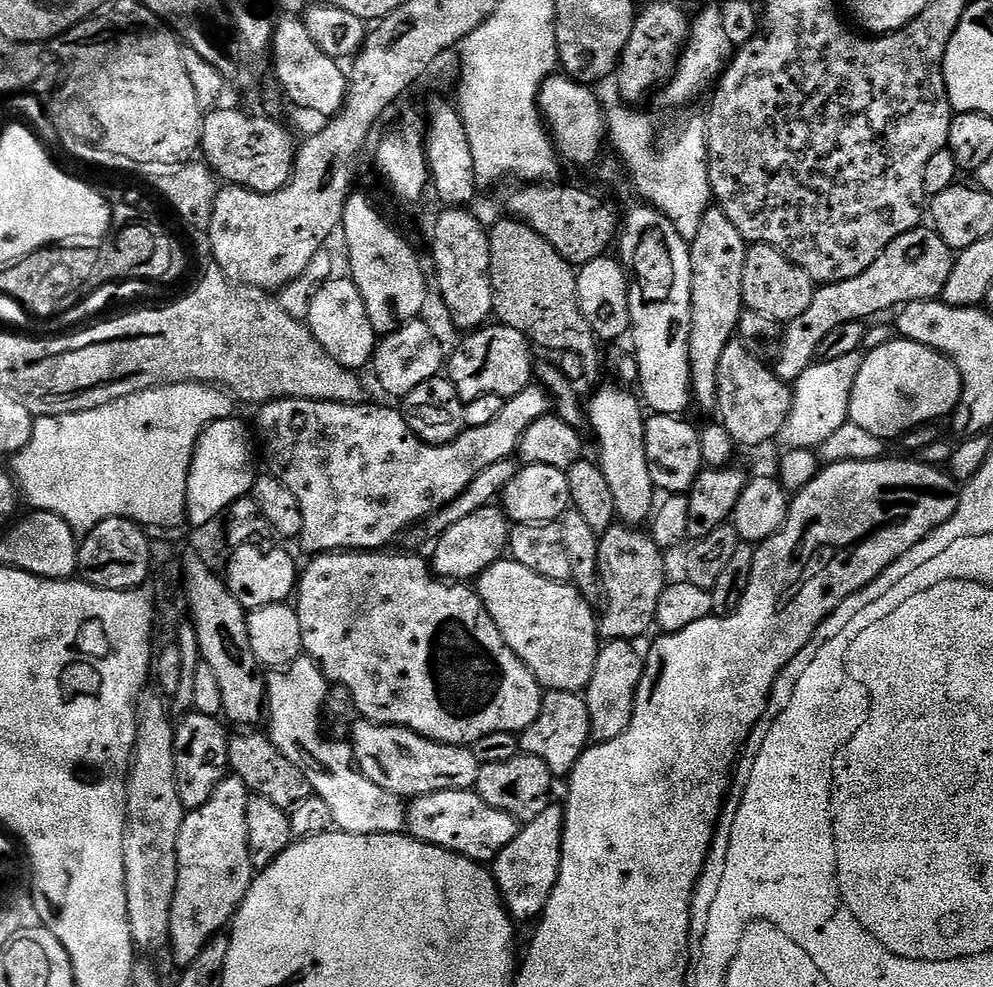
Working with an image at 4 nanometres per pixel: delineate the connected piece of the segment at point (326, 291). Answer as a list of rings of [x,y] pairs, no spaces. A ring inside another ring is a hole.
[[[331,278],[321,284],[309,302],[309,314],[306,319],[312,337],[346,370],[367,369],[376,353],[378,333],[370,326],[370,314],[366,314],[366,302],[351,278]]]

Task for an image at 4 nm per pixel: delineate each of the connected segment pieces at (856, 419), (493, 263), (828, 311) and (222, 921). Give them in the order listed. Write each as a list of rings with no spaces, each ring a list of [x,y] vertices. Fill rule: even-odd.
[[[895,338],[889,344],[880,344],[872,353],[865,355],[861,362],[861,369],[858,370],[858,376],[854,381],[853,392],[850,394],[849,402],[849,414],[848,419],[854,426],[860,426],[863,430],[866,430],[869,434],[874,434],[878,439],[882,439],[885,442],[892,442],[892,439],[903,437],[904,433],[911,432],[913,428],[920,428],[924,424],[932,424],[943,418],[951,417],[952,411],[958,406],[958,402],[962,398],[962,392],[964,390],[964,383],[962,378],[958,374],[958,370],[954,366],[952,360],[947,360],[940,352],[935,352],[930,346],[925,344],[919,344],[913,340],[905,340],[903,338]]]
[[[503,218],[496,225],[491,225],[488,241],[490,242],[490,278],[492,282],[492,293],[494,294],[494,306],[492,307],[495,319],[499,323],[510,326],[514,330],[518,330],[527,340],[531,340],[537,349],[549,348],[554,354],[561,354],[566,351],[574,351],[580,354],[588,366],[594,365],[596,360],[596,347],[598,341],[594,330],[590,326],[590,322],[586,322],[586,318],[582,314],[582,310],[578,306],[578,282],[576,281],[577,269],[566,258],[562,258],[562,254],[558,254],[558,250],[554,250],[554,246],[550,246],[550,242],[546,242],[546,238],[542,238],[542,234],[538,234],[528,224],[523,224],[521,220],[515,218]]]
[[[921,226],[894,238],[886,250],[862,274],[817,287],[809,308],[798,318],[787,321],[782,342],[782,354],[774,362],[779,380],[790,386],[802,377],[817,359],[816,351],[822,340],[847,323],[868,322],[879,312],[899,309],[906,304],[923,300],[939,300],[950,279],[954,253],[931,226]]]
[[[227,775],[210,794],[210,802],[185,815],[178,834],[178,882],[170,906],[168,944],[172,960],[187,966],[202,954],[202,946],[231,925],[254,879],[246,834],[246,806],[250,793],[234,775]]]

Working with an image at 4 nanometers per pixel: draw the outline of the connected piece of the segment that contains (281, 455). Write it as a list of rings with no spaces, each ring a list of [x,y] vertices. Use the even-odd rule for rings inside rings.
[[[533,382],[529,384],[526,390],[507,397],[501,412],[498,414],[498,418],[486,422],[486,426],[465,428],[457,440],[452,440],[448,444],[425,444],[419,436],[412,433],[410,426],[404,420],[403,411],[399,407],[383,408],[380,404],[368,403],[339,404],[333,400],[271,400],[269,404],[263,405],[257,411],[260,413],[256,416],[254,432],[258,437],[259,451],[261,453],[264,451],[264,460],[268,463],[267,471],[271,475],[276,476],[278,482],[282,482],[282,486],[290,489],[294,494],[294,498],[298,498],[298,506],[302,506],[302,522],[304,523],[302,541],[304,540],[305,546],[309,548],[309,553],[323,554],[326,552],[339,552],[341,550],[387,549],[389,547],[388,543],[395,536],[402,535],[404,528],[418,523],[419,520],[420,523],[427,521],[429,516],[433,516],[434,513],[446,507],[447,504],[454,502],[454,498],[458,498],[458,494],[462,494],[462,490],[466,490],[466,486],[470,486],[470,482],[474,482],[474,478],[478,478],[478,474],[482,474],[482,470],[486,470],[486,466],[515,457],[520,446],[522,434],[526,434],[528,427],[534,422],[538,422],[538,418],[549,415],[550,412],[549,393],[539,383]]]

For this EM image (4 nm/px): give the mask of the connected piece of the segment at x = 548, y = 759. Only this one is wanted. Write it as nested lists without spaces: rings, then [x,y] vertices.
[[[545,691],[540,698],[540,709],[538,718],[526,726],[526,730],[519,733],[520,751],[525,756],[542,758],[546,766],[552,771],[553,777],[567,778],[572,775],[574,766],[582,758],[582,754],[590,746],[592,740],[592,731],[590,730],[590,710],[586,706],[583,695],[579,692],[549,692]]]

